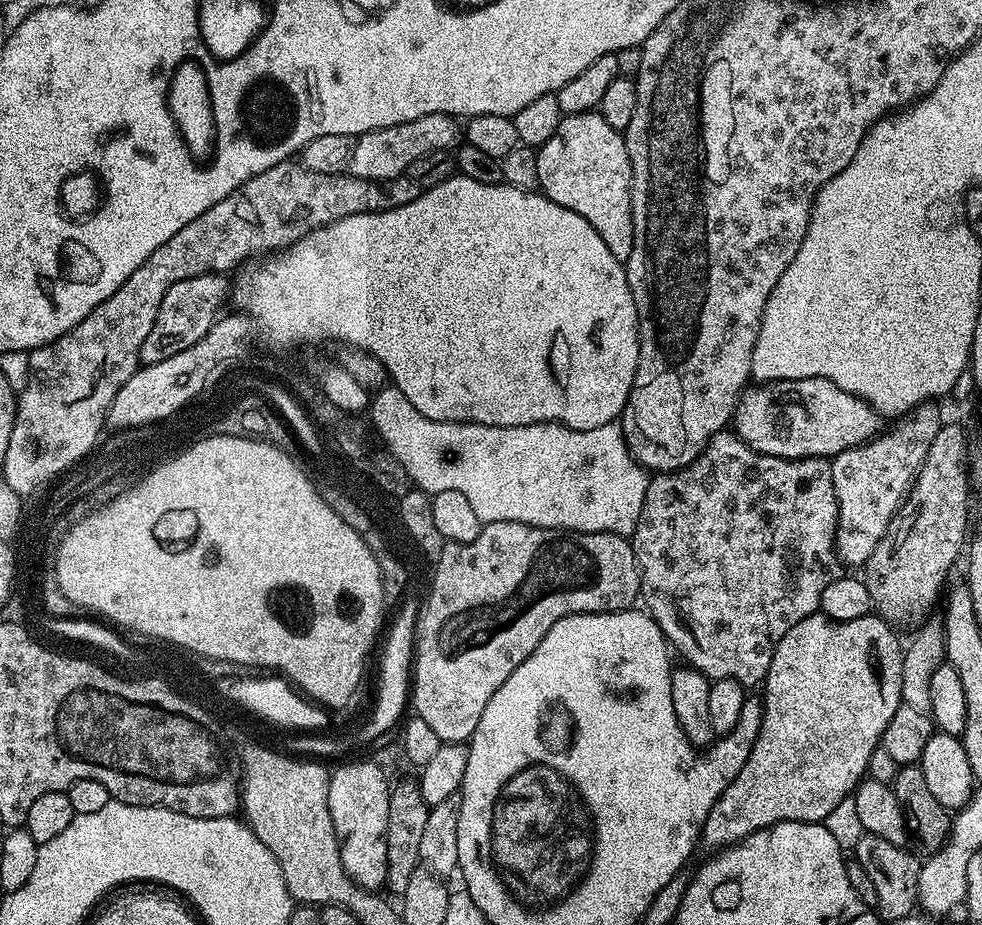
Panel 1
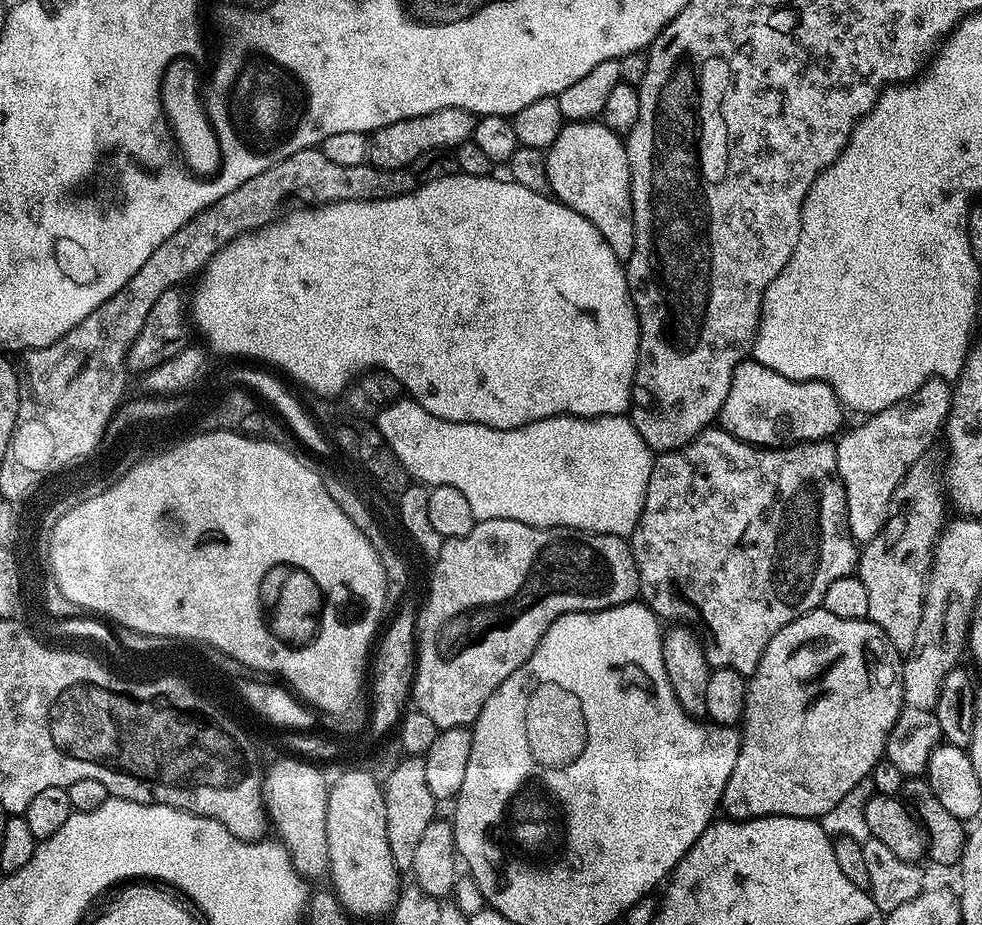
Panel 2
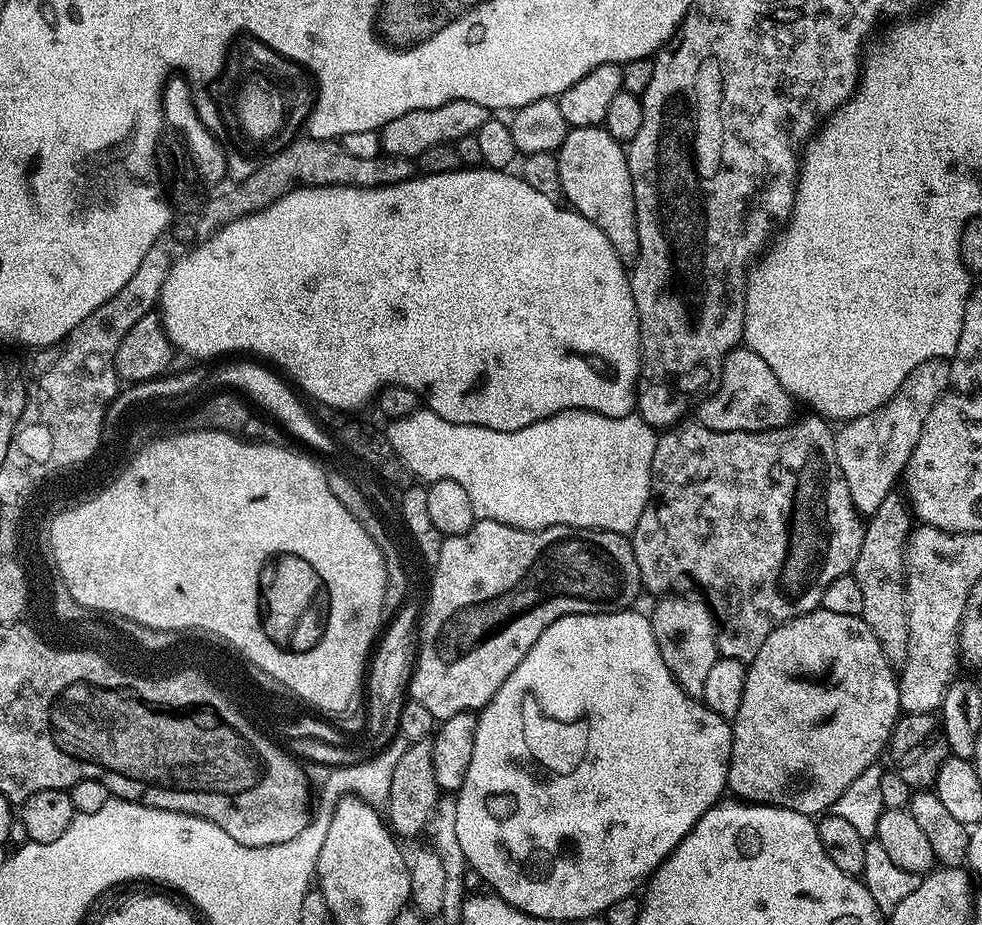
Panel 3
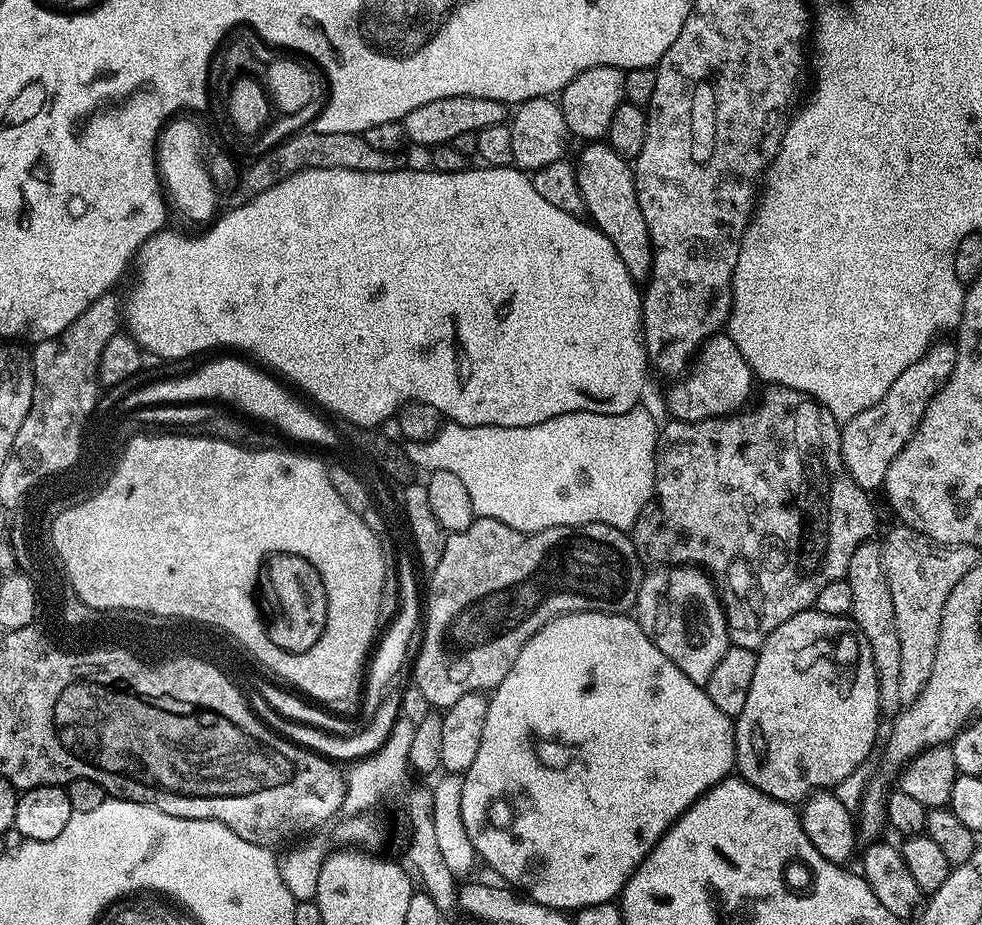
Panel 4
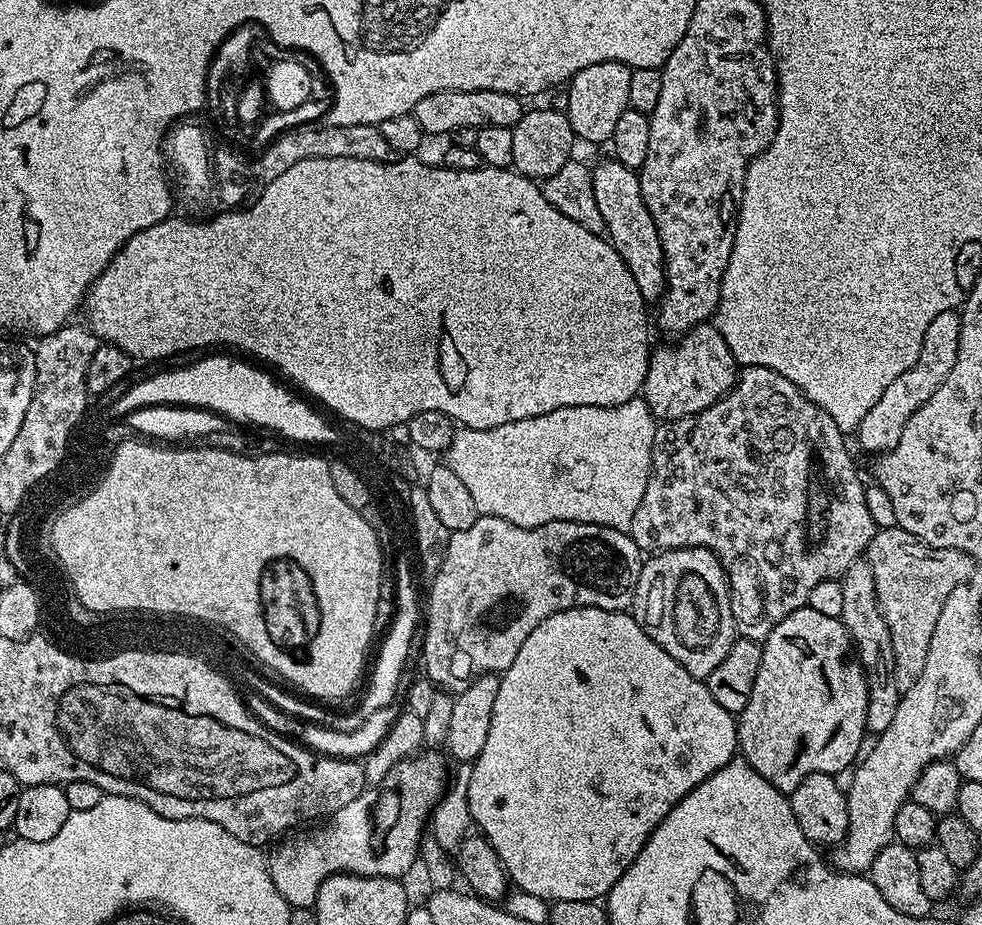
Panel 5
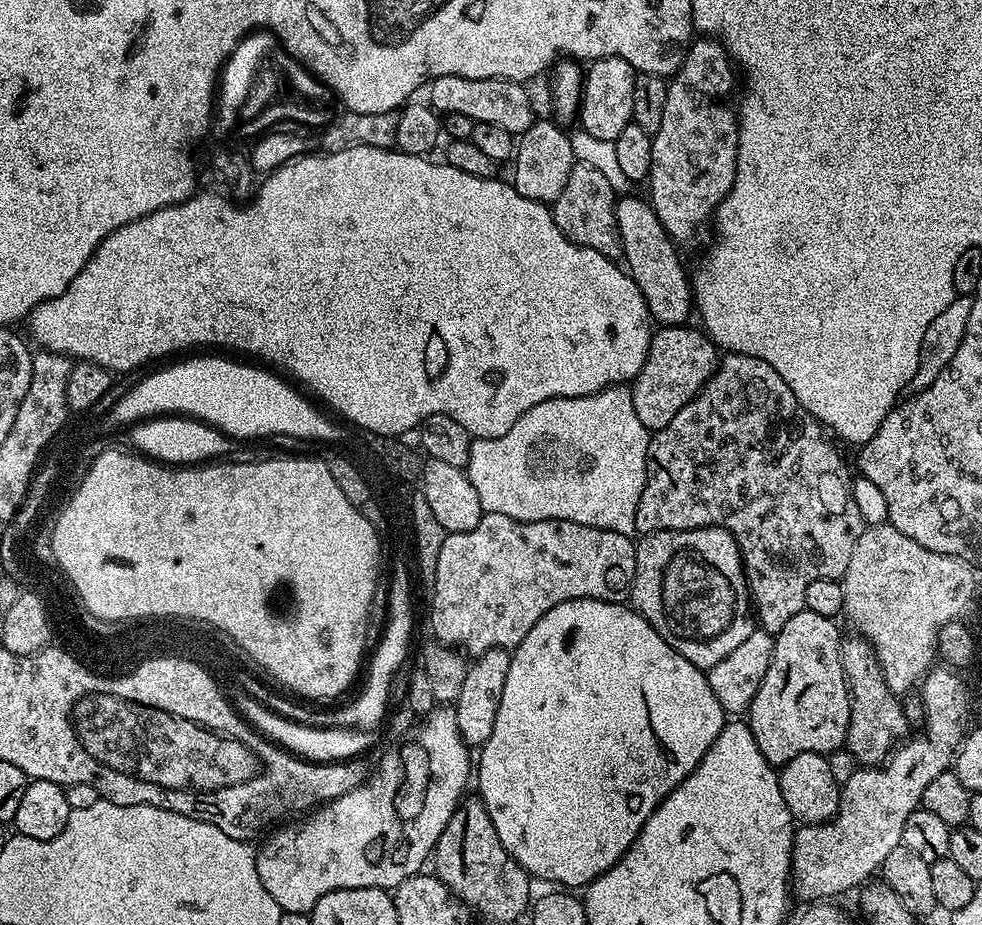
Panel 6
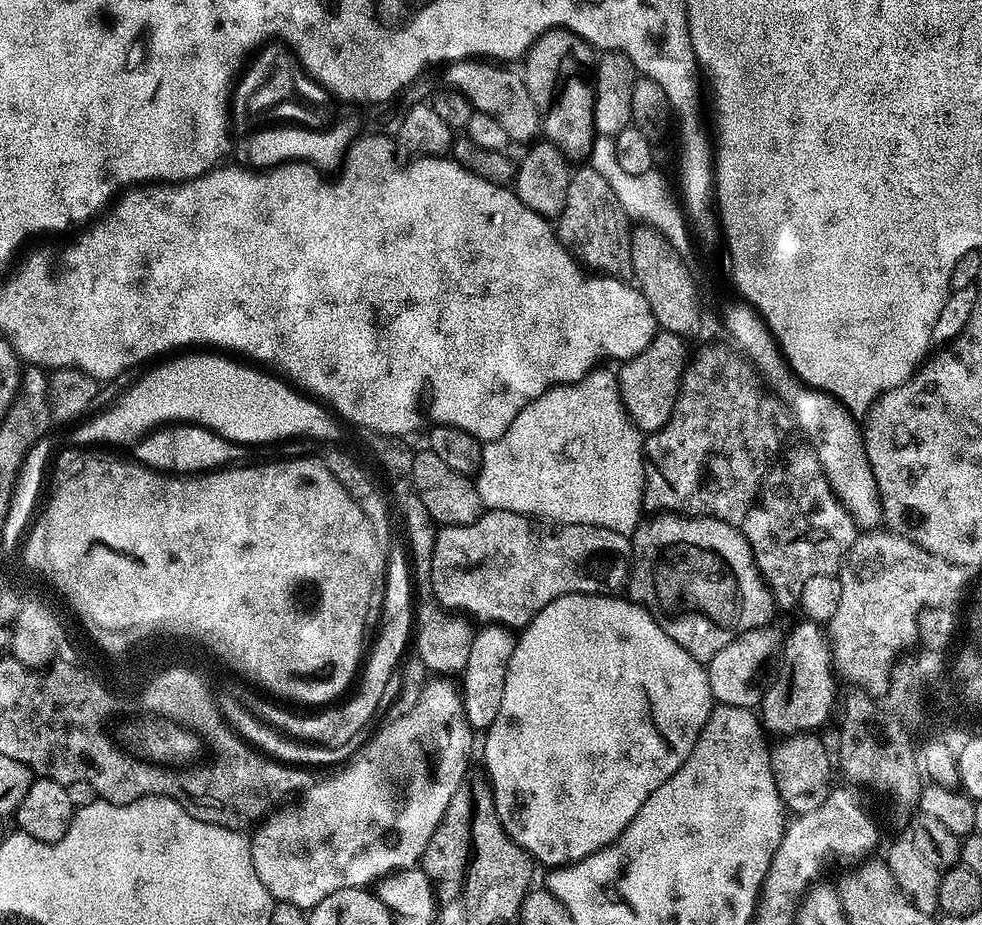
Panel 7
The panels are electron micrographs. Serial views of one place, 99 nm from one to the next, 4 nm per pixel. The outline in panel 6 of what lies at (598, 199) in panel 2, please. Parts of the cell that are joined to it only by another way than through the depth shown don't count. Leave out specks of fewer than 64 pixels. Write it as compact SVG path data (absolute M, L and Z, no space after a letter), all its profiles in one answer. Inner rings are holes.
M621 195L616 201L623 267L638 286L648 307L648 315L657 325L683 325L687 321L684 319L694 312L694 293L689 273L684 273L684 264L676 253L677 245L662 222L658 222L651 203L630 195Z

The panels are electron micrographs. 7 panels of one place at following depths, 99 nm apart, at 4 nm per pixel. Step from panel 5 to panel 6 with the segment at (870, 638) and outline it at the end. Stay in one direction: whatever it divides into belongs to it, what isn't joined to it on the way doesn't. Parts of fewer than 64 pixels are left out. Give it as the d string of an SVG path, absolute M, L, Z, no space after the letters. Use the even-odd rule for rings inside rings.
M845 635L840 642L840 661L850 698L850 724L844 739L846 752L857 765L879 766L892 755L901 739L900 732L908 728L908 720L900 705L901 697L886 686L872 644L862 635L851 635Z

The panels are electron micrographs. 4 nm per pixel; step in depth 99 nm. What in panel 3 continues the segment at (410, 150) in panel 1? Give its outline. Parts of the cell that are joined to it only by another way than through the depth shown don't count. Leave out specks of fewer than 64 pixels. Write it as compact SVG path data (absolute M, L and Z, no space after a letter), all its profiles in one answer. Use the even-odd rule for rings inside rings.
M451 100L442 106L410 110L379 129L380 147L390 156L415 158L422 154L422 150L430 150L430 146L455 144L462 138L474 136L489 119L489 108L469 100Z

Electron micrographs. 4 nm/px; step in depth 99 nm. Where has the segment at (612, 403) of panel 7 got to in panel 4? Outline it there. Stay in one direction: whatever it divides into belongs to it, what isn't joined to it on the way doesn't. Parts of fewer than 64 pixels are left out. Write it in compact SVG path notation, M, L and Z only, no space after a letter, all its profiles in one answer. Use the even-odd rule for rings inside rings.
M644 406L631 408L626 414L594 414L593 412L571 412L538 422L538 426L462 426L451 422L445 423L435 436L429 440L413 440L407 445L407 456L417 469L425 472L450 470L466 486L470 493L470 502L474 502L477 517L485 520L497 520L519 532L541 532L554 526L578 526L579 524L605 524L628 532L638 522L642 510L656 495L656 442L658 423Z

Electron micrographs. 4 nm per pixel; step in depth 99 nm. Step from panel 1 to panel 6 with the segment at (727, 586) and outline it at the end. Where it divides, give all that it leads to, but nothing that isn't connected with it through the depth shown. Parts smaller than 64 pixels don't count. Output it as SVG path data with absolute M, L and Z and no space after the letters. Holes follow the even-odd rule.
M729 352L719 357L716 370L712 373L700 392L674 418L670 418L670 426L651 433L648 441L648 469L646 482L642 490L642 498L638 498L636 511L636 532L647 534L662 530L690 530L691 528L724 528L736 540L740 551L740 561L744 564L744 575L748 577L748 590L751 603L754 605L754 616L763 631L773 634L782 630L794 614L805 611L804 595L806 586L815 580L840 580L846 566L850 566L850 554L854 554L854 542L865 530L862 514L858 514L858 502L854 502L852 480L843 460L836 453L836 448L827 440L825 429L815 416L808 413L807 408L801 406L798 398L786 386L784 379L762 358L747 356L741 352Z

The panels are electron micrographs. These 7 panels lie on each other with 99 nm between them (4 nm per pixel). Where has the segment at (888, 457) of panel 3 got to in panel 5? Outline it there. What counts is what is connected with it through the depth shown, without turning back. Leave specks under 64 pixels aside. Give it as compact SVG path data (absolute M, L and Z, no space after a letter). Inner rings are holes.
M953 310L938 314L930 326L926 326L926 334L922 338L922 350L918 354L918 362L906 370L906 374L898 374L890 386L886 386L882 398L878 398L877 404L872 407L866 418L856 427L854 439L860 443L864 452L879 454L889 452L898 444L898 438L902 438L902 430L906 430L906 422L910 422L910 414L918 410L918 406L926 406L930 402L934 390L946 382L950 370L954 370L954 362L958 358L958 334L960 333L960 313Z

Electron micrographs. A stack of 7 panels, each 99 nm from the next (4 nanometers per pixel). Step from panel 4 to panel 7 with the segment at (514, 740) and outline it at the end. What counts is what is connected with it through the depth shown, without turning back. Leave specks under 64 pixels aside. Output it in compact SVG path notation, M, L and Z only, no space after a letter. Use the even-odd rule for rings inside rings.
M575 592L569 596L560 596L550 602L532 621L524 625L516 636L514 654L510 654L510 666L506 670L506 694L502 698L502 707L498 709L498 718L486 730L484 740L484 764L486 775L492 783L494 806L506 834L518 846L522 846L533 861L540 860L547 866L572 864L575 860L586 858L607 844L613 844L622 830L642 810L642 802L670 778L686 762L690 750L694 750L696 739L700 737L702 726L708 720L714 707L712 691L708 685L708 670L701 661L696 660L658 622L641 604L620 594L593 594Z

